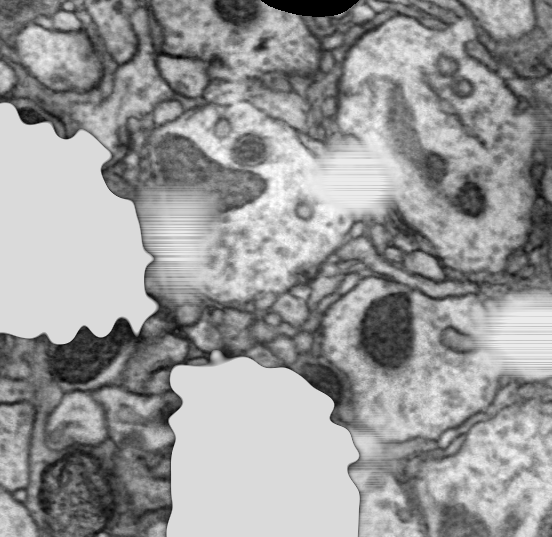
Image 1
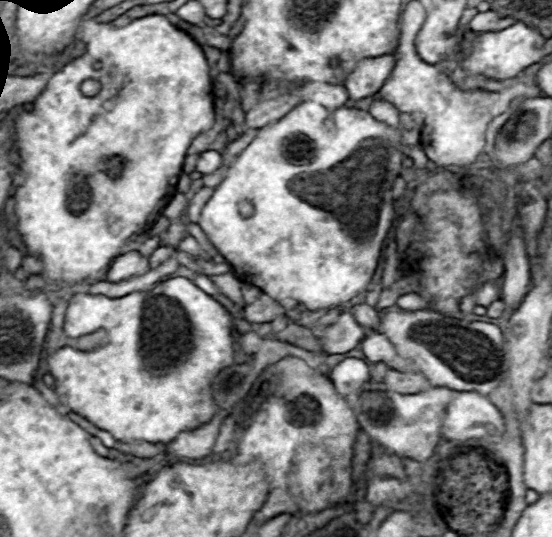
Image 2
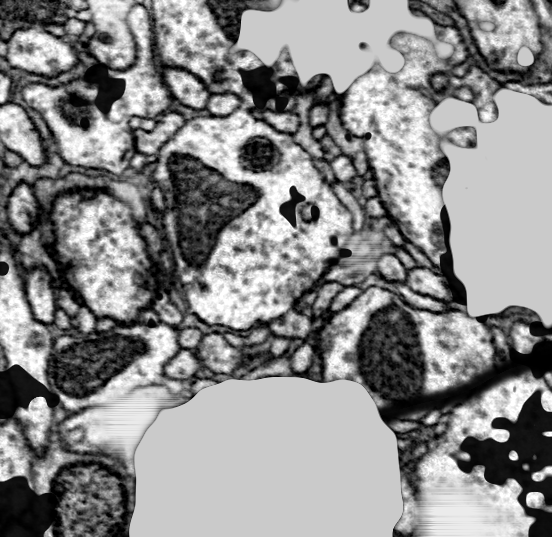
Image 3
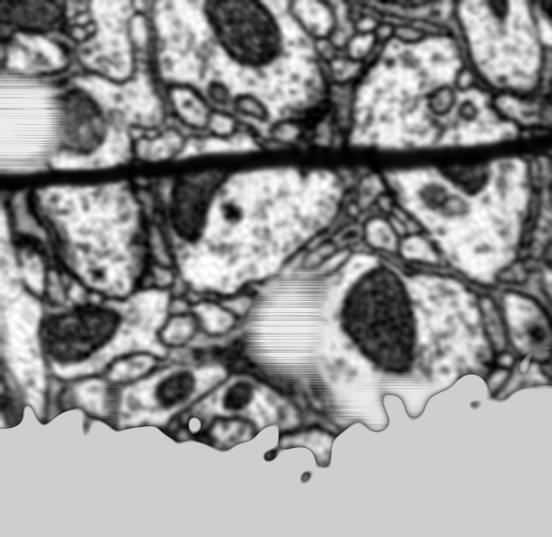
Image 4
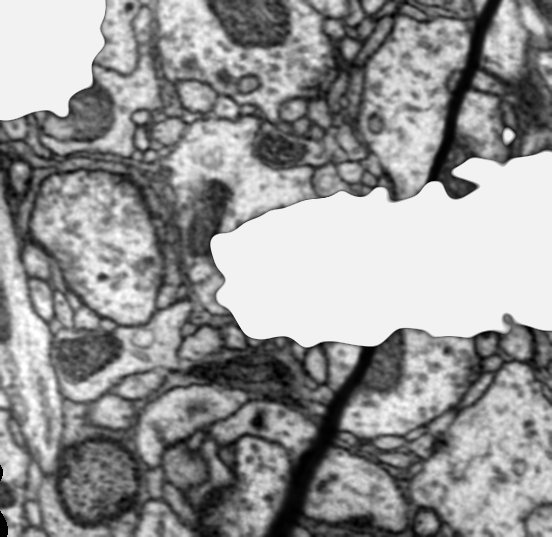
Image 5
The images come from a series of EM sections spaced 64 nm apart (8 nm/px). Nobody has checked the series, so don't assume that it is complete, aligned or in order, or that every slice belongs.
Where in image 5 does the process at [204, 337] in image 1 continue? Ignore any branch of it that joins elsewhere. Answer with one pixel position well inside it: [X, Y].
[234, 337]

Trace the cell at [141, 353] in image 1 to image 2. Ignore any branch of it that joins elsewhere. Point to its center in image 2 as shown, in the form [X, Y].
[376, 348]

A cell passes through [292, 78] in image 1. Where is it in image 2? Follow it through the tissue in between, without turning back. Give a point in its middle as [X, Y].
[249, 90]

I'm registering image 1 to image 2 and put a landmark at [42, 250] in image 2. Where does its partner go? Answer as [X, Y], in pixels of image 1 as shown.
[509, 250]

